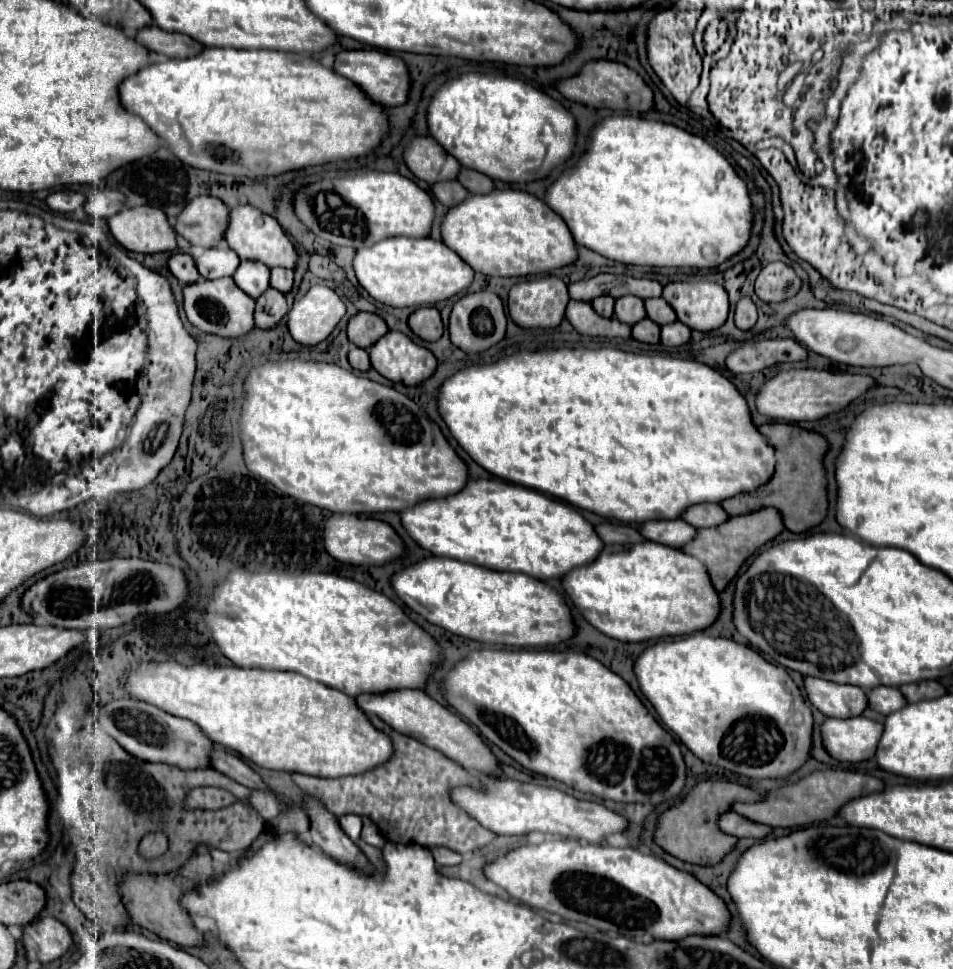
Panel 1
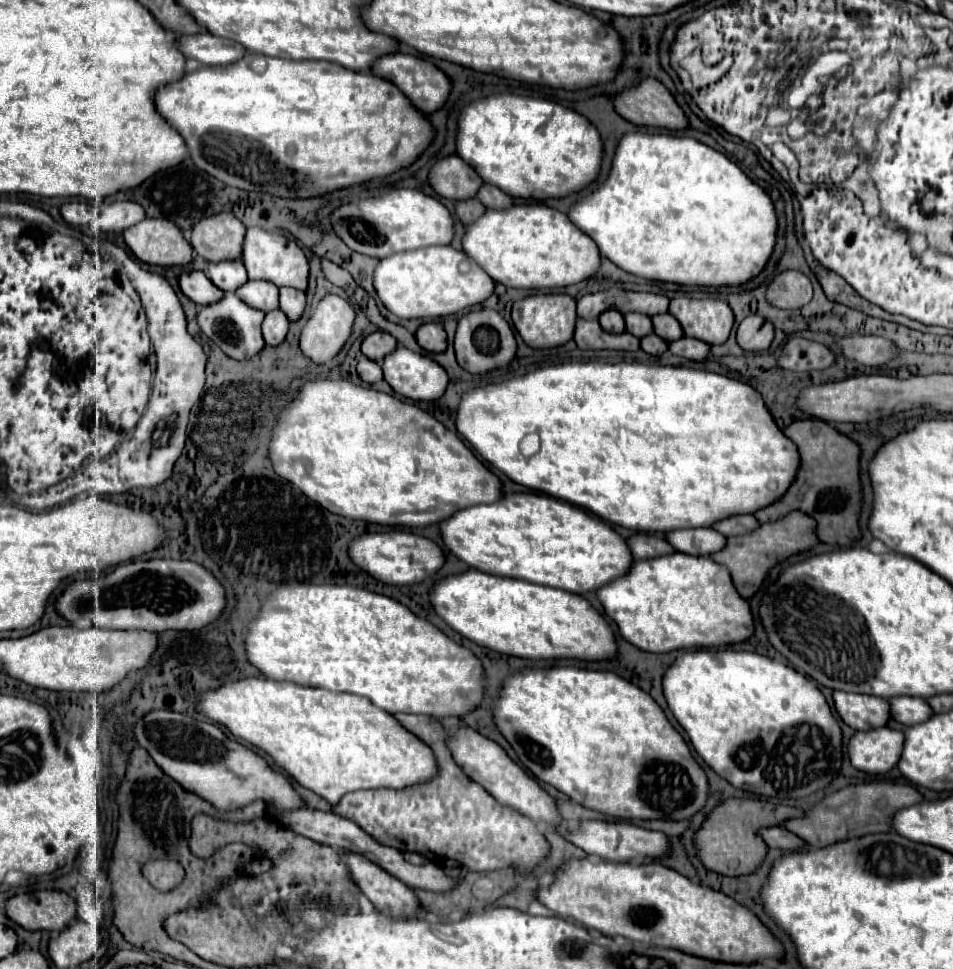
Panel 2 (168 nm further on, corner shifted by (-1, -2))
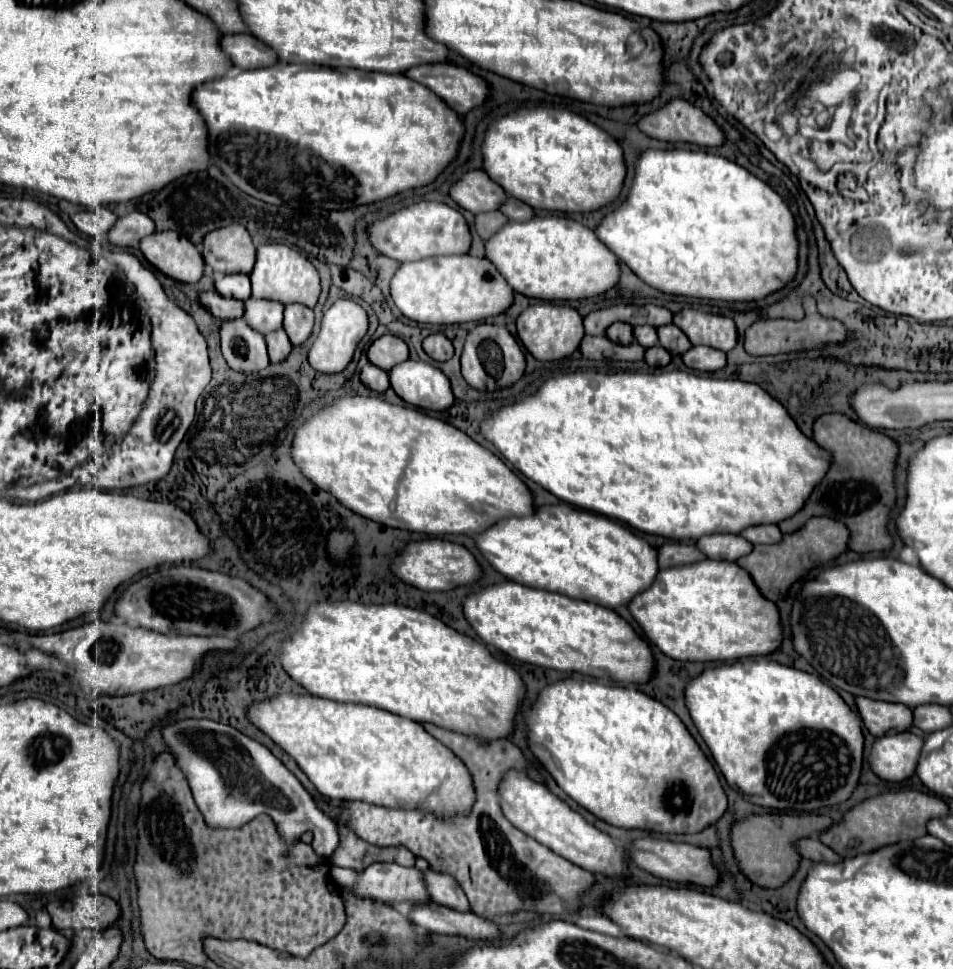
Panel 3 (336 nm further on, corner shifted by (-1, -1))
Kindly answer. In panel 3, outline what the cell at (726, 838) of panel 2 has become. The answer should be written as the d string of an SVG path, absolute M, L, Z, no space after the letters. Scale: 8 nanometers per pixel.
M805 813L805 815L753 815L747 817L745 821L737 821L733 825L731 841L733 841L733 851L735 857L745 871L745 875L761 885L761 887L783 887L799 869L801 855L797 851L797 841L805 837L819 837L823 833L823 827L829 829L833 821L825 815L815 815L815 813Z

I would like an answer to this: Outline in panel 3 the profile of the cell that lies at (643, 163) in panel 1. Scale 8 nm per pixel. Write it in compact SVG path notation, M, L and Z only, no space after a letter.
M649 149L641 153L637 161L637 173L633 179L633 187L629 191L627 201L613 213L609 213L601 225L597 227L597 237L623 261L629 265L629 269L643 279L647 285L655 287L657 291L671 293L671 295L683 295L683 297L697 297L697 299L715 299L715 301L759 301L767 295L783 289L787 283L791 283L797 275L797 261L799 261L799 241L797 241L797 225L795 217L789 211L787 203L761 179L751 175L747 169L735 165L733 161L727 161L725 157L705 153L705 151L687 151L687 149L673 149L673 151L661 151L661 149Z

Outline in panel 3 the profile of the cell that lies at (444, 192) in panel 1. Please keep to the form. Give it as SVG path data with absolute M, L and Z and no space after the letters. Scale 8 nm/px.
M491 211L491 213L479 213L475 217L475 229L479 233L479 237L483 241L487 241L487 237L493 237L493 233L497 233L501 227L505 227L509 223L509 219L501 213L501 211Z

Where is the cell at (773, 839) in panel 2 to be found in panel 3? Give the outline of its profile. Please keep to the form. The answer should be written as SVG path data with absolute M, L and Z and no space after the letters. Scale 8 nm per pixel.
M803 839L799 841L799 853L805 859L811 859L813 863L839 863L841 857L831 851L827 845L823 845L819 839Z

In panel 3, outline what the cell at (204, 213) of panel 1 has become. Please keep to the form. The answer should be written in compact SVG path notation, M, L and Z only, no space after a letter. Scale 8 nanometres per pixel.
M233 223L205 235L203 259L213 271L249 275L255 265L255 245L247 229Z

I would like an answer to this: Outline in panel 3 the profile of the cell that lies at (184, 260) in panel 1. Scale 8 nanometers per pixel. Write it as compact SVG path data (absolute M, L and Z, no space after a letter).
M213 291L201 293L199 301L201 301L201 305L203 305L211 315L215 315L215 317L221 319L221 321L239 319L239 317L243 317L243 313L245 313L243 301L225 299L225 297L221 297L219 293L213 293Z

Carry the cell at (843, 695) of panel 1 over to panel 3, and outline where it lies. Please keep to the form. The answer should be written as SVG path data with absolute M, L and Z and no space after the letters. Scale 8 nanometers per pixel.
M857 697L857 707L865 727L875 737L901 733L913 725L911 709L901 703L885 703L885 701L873 701L867 697Z

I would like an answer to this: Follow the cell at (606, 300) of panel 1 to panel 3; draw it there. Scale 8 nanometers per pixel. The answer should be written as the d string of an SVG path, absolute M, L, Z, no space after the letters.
M613 323L613 327L607 329L607 337L617 345L631 345L635 341L633 327L625 323Z

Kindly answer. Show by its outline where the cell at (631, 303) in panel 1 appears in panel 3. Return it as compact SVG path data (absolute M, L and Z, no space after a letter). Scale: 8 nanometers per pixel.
M649 325L635 327L635 329L633 329L633 335L635 335L635 341L637 341L641 347L645 347L645 349L655 347L655 345L659 343L659 339L657 339L657 331L651 329Z

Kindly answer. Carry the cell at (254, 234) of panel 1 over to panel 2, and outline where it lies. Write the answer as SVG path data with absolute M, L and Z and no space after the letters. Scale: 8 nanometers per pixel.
M257 226L247 228L247 234L245 234L245 240L243 240L241 260L247 268L249 278L253 278L253 280L269 280L277 286L293 286L293 288L299 288L299 290L307 288L307 276L309 276L307 256L297 246L295 240L289 240L283 234L267 232L267 230L257 228Z

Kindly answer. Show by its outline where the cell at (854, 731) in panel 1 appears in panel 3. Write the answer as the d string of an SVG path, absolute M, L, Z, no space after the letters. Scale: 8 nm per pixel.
M909 731L881 737L875 741L869 757L871 769L883 781L893 781L893 783L905 781L911 775L915 775L921 747L923 739Z

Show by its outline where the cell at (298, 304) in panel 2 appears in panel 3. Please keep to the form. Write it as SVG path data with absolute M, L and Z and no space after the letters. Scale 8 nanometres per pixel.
M297 303L285 307L283 329L293 345L303 345L311 337L313 323L315 323L315 315L311 309L305 309L303 305Z

